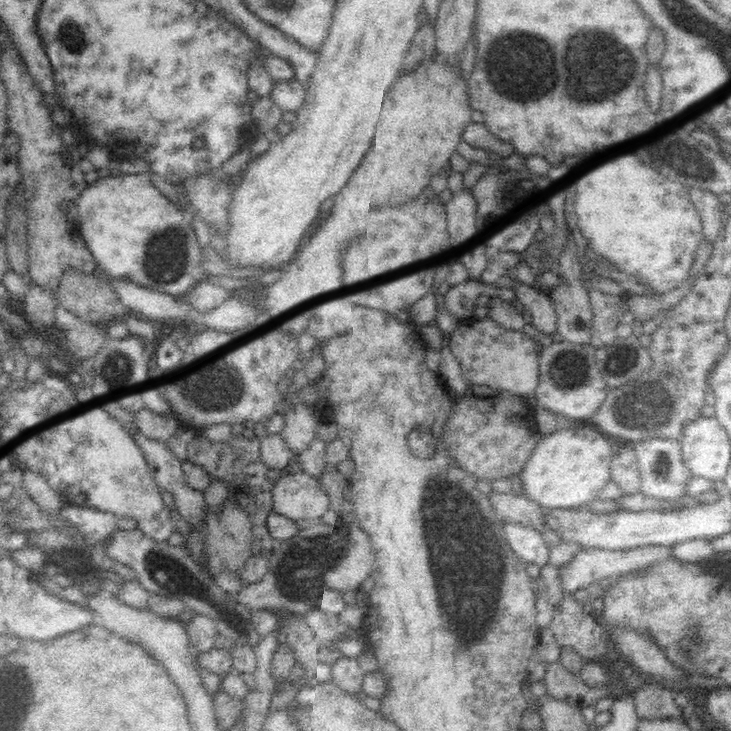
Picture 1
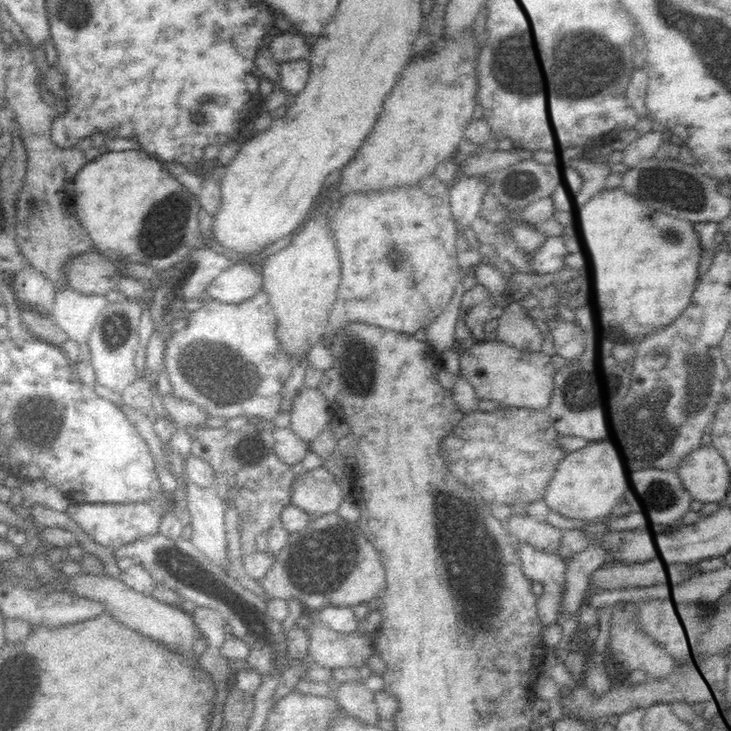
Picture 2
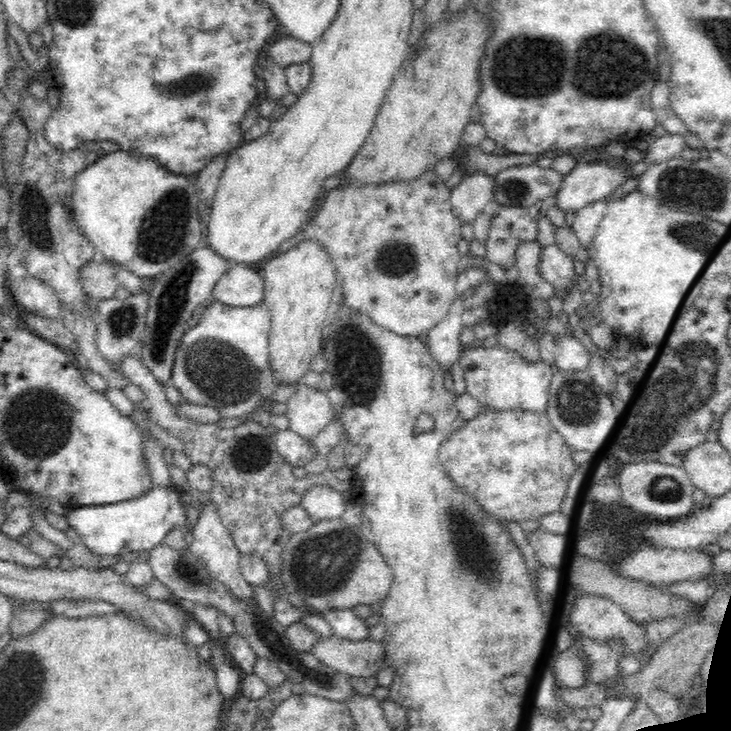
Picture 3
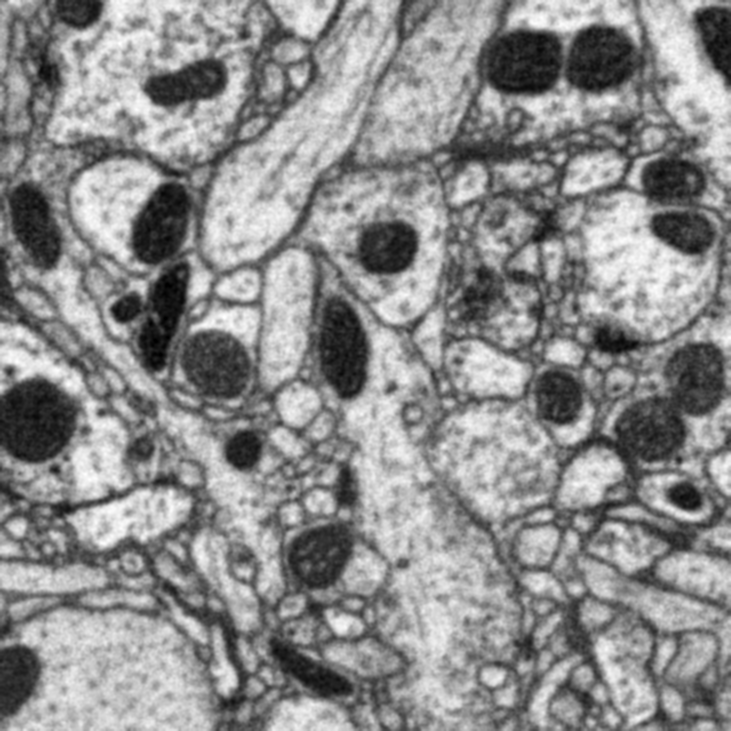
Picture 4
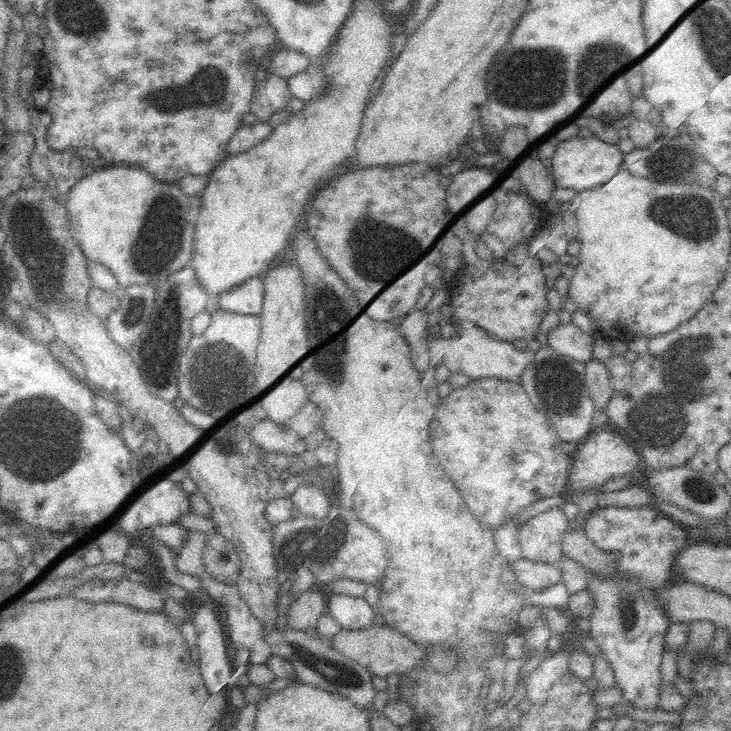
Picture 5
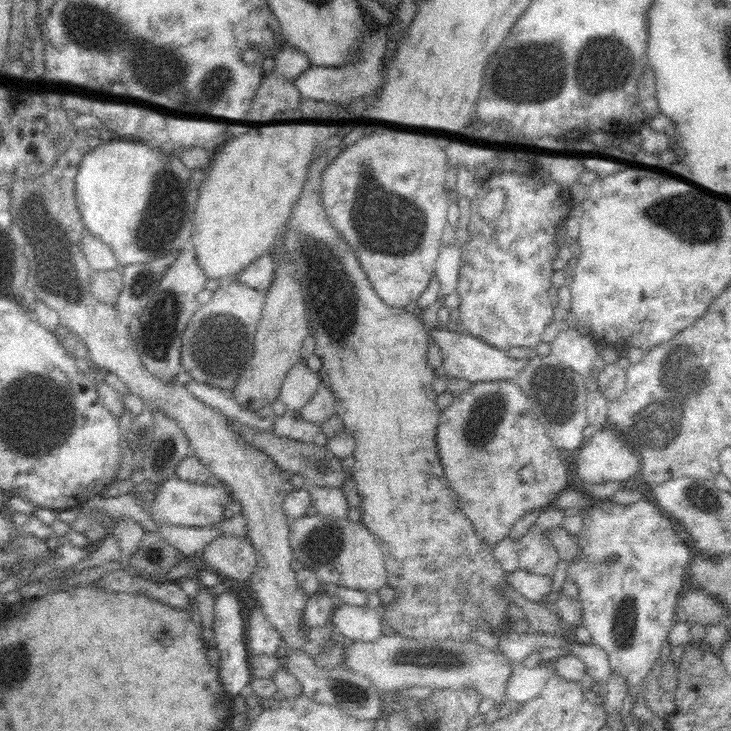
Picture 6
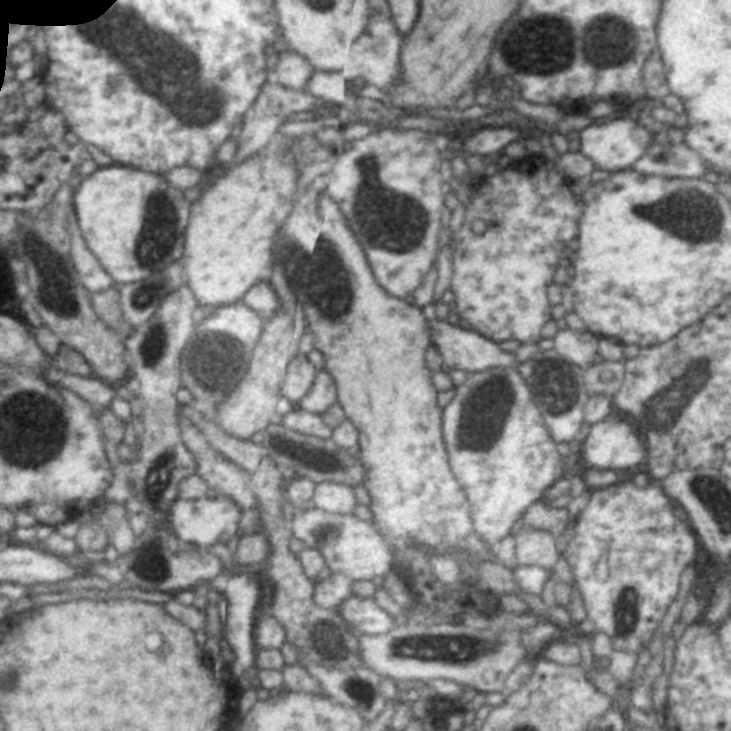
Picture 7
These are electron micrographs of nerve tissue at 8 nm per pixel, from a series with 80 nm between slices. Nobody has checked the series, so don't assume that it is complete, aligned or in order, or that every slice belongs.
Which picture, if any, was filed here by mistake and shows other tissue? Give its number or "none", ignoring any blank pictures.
none

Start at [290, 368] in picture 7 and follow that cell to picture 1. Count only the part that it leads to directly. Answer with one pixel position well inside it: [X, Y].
[300, 430]

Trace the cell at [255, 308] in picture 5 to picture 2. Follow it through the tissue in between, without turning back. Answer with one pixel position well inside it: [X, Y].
[238, 283]

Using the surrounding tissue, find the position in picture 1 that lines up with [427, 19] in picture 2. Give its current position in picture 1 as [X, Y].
[423, 16]

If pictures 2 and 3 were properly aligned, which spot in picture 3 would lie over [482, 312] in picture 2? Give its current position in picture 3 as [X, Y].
[484, 320]

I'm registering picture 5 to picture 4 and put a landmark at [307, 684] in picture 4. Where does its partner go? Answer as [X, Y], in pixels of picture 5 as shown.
[308, 671]

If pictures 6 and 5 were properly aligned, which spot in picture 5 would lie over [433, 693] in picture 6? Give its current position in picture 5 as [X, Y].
[435, 685]

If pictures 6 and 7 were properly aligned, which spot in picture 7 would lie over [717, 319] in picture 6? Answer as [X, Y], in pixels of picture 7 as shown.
[717, 315]

